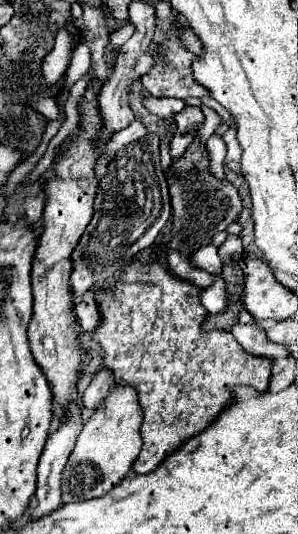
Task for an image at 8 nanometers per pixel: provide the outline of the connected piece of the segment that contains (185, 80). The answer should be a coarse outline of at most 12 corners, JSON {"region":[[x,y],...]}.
{"region":[[180,41],[144,77],[154,97],[208,97]]}

